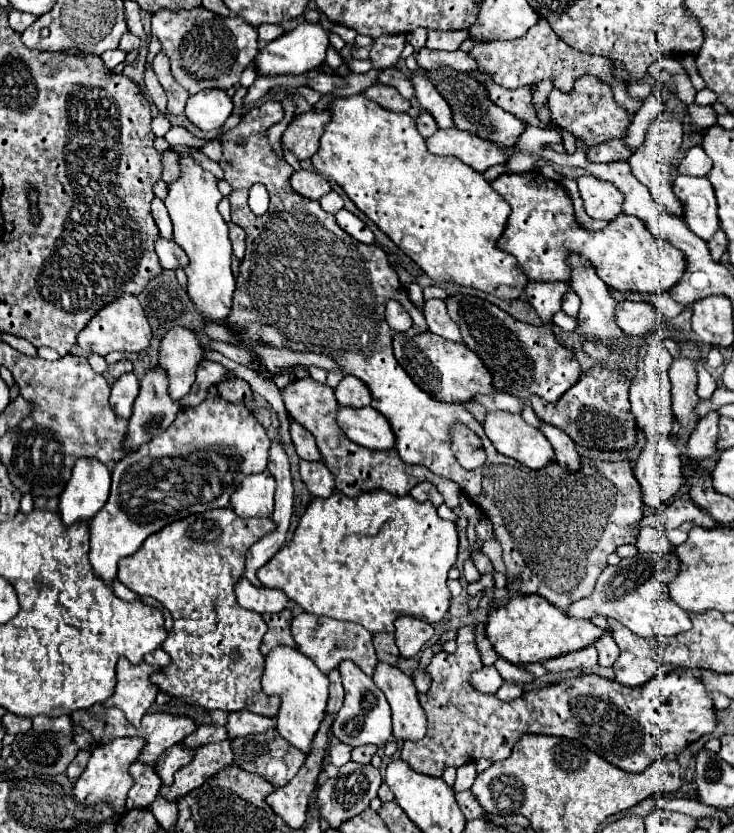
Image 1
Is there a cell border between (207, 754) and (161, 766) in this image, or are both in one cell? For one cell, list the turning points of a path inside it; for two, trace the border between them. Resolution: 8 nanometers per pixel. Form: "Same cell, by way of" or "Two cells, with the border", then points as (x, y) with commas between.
Two cells, with the border (163, 784), (171, 785), (174, 782), (175, 774), (180, 769), (191, 764), (196, 754), (195, 749)

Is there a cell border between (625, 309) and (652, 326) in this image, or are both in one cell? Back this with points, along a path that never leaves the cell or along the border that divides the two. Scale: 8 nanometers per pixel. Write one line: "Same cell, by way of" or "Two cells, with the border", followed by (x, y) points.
Same cell, by way of (643, 309)

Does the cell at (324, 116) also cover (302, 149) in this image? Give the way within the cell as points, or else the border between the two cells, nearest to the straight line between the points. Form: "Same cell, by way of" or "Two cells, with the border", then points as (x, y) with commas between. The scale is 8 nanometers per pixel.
Same cell, by way of (312, 136), (303, 143)

